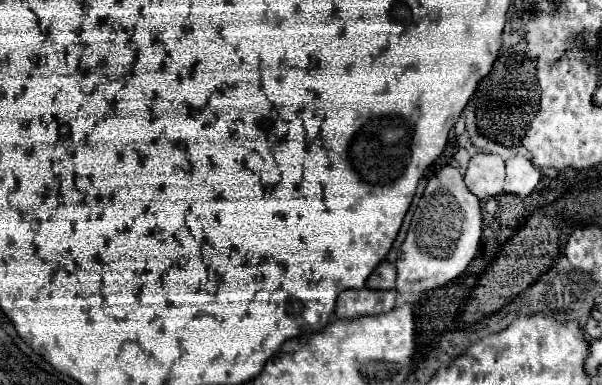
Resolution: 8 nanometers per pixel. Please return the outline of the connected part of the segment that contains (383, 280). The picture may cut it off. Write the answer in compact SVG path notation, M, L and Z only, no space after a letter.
M382 261L374 273L368 277L366 287L370 289L392 289L396 285L396 265L390 261Z

